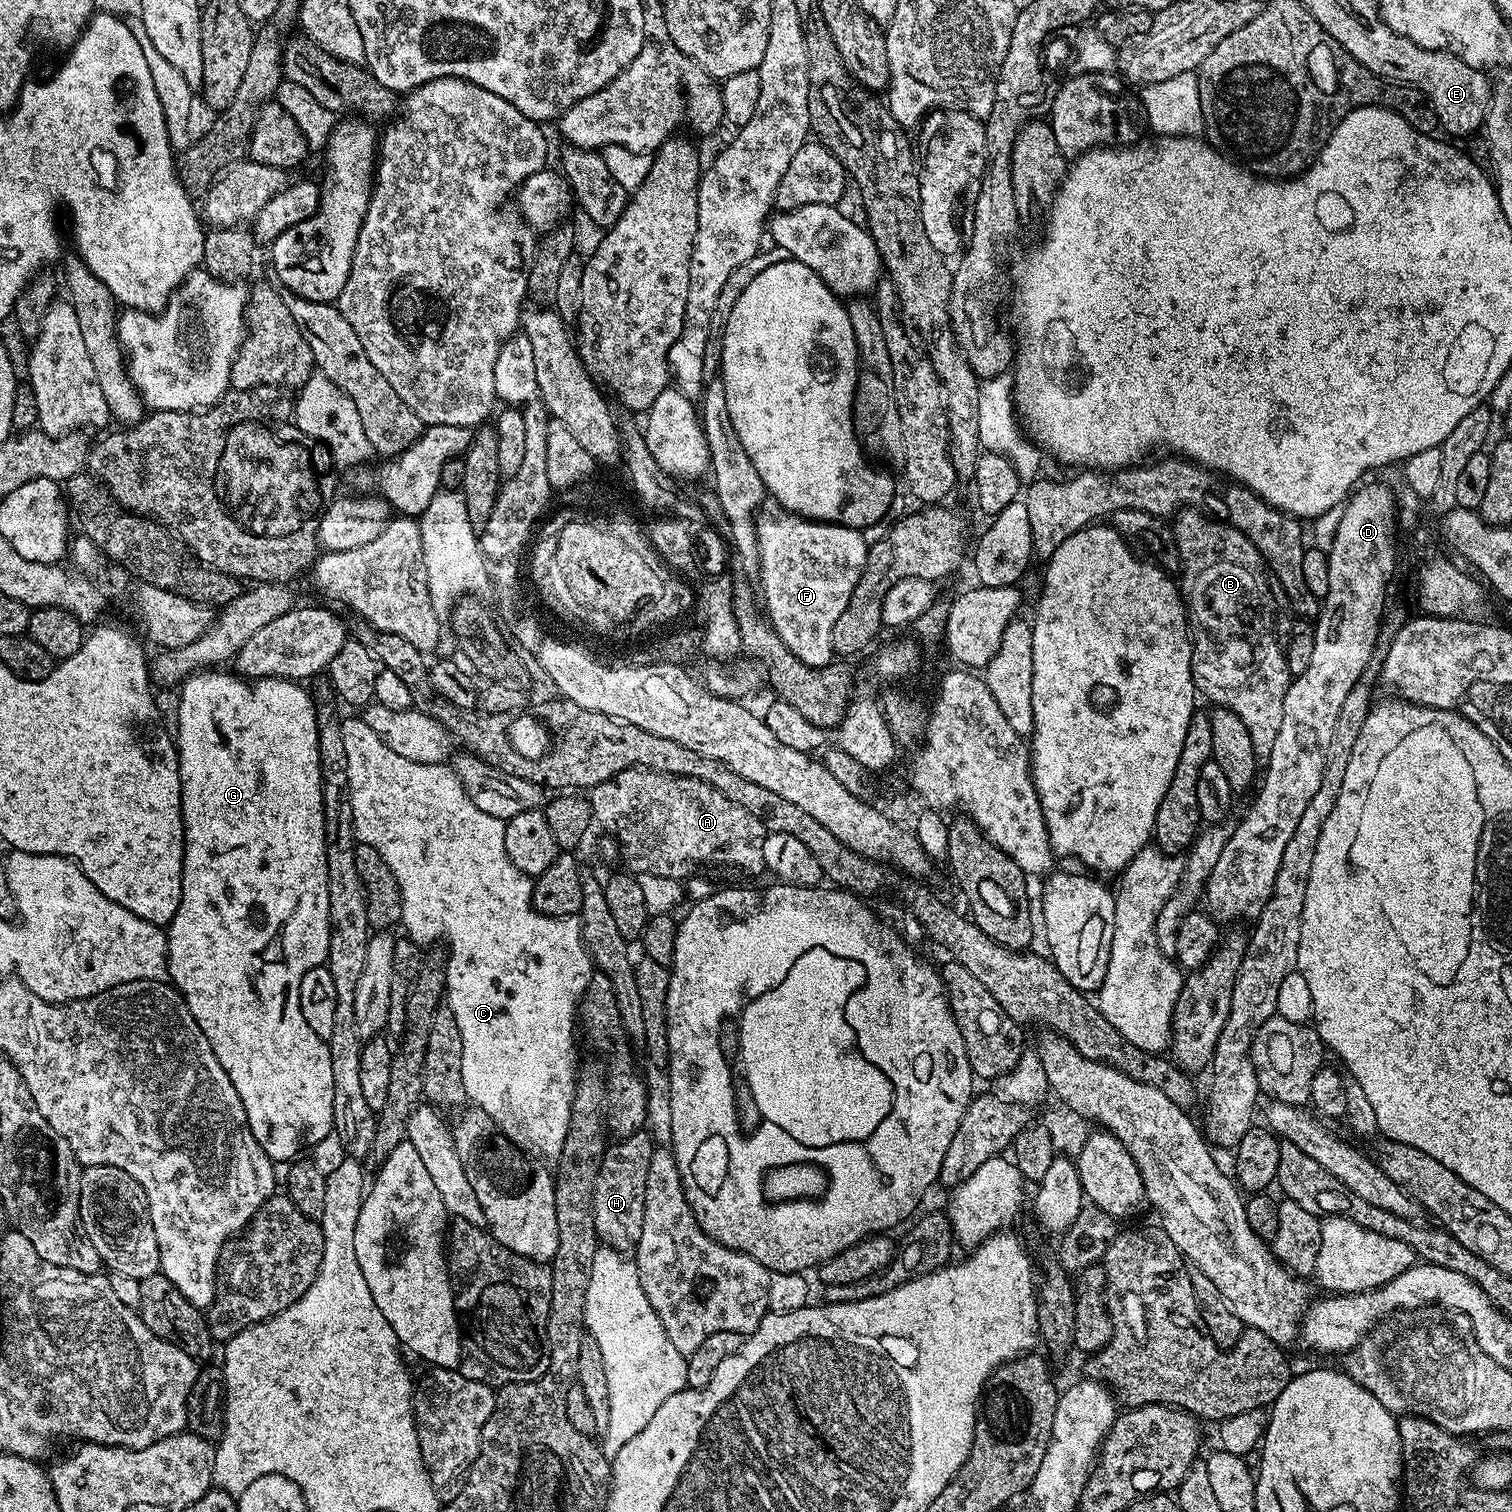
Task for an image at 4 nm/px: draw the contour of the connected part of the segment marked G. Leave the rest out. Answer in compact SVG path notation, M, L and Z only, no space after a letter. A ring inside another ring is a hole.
M201 670L183 681L180 692L180 705L176 708L176 732L174 728L174 744L178 749L180 758L180 797L182 798L182 818L184 819L184 865L182 866L182 898L178 902L178 910L174 914L172 921L166 925L166 935L168 938L168 980L173 988L179 992L180 996L186 1002L190 1014L194 1014L194 1022L206 1034L206 1042L210 1042L210 1050L222 1062L222 1070L234 1082L234 1090L238 1090L238 1098L242 1098L242 1106L246 1110L246 1118L258 1146L270 1157L273 1162L288 1160L292 1162L301 1155L300 1143L305 1140L308 1146L316 1145L328 1134L333 1132L335 1118L334 1106L334 1073L331 1066L331 1050L329 1045L314 1030L310 1030L310 1022L306 1022L306 1014L302 1014L300 1005L300 983L302 978L310 970L321 967L328 959L328 947L330 946L332 936L332 924L330 920L330 894L327 892L327 870L326 866L326 842L324 841L324 821L326 819L326 805L322 802L322 778L320 777L320 759L318 758L318 734L316 730L316 709L312 700L308 697L308 692L303 687L303 683L287 678L265 678L257 680L251 684L235 675L226 676L220 672L222 670Z

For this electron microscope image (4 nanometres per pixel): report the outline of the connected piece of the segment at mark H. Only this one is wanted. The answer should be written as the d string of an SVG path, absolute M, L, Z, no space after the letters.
M638 1130L633 1136L617 1143L617 1148L609 1147L604 1153L601 1170L596 1173L596 1185L592 1195L592 1218L597 1241L607 1251L623 1258L632 1258L636 1254L636 1244L642 1234L644 1217L644 1195L648 1177L647 1148L648 1136L644 1130Z

